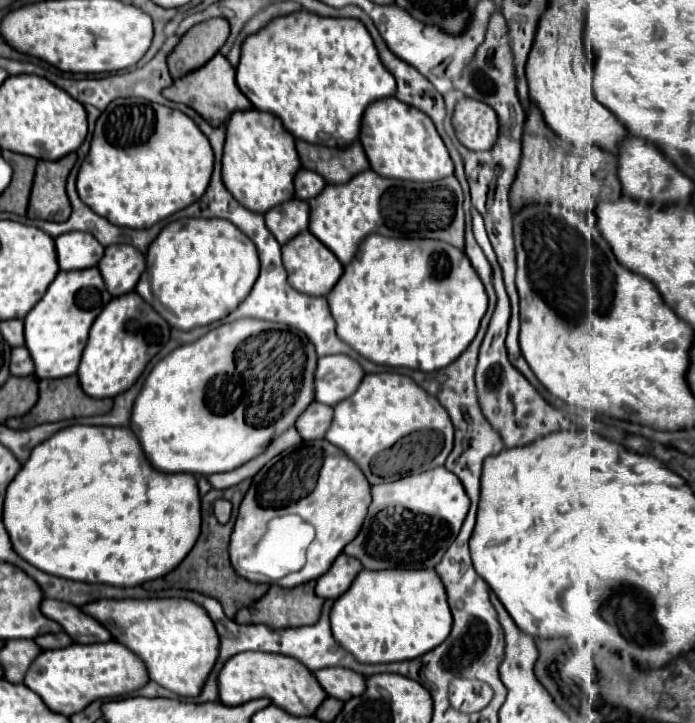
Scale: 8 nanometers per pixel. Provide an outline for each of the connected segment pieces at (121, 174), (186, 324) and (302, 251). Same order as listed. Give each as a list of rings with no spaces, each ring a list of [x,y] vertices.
[[[118,98],[110,102],[110,106],[96,120],[90,152],[80,166],[76,188],[86,206],[116,226],[150,228],[158,220],[164,220],[170,214],[190,206],[190,202],[196,202],[206,192],[212,164],[214,154],[208,138],[186,114],[168,106],[146,102],[142,98]]]
[[[186,218],[170,222],[150,244],[146,270],[136,292],[178,330],[208,326],[226,318],[250,294],[260,272],[254,242],[232,222],[220,218]]]
[[[308,230],[294,236],[290,242],[286,242],[282,246],[282,260],[284,260],[284,268],[288,272],[290,284],[298,292],[304,292],[310,296],[326,296],[344,272],[344,266],[340,264],[340,260]]]

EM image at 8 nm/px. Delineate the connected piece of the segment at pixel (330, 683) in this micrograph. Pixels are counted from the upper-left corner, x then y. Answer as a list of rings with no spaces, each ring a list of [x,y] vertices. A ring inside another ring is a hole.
[[[322,668],[316,672],[316,678],[328,696],[344,702],[348,698],[360,696],[366,690],[366,676],[348,668]]]

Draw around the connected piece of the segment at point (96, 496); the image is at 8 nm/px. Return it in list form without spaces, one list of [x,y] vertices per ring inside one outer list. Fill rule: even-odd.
[[[68,426],[38,444],[8,486],[4,522],[14,550],[32,566],[70,580],[140,586],[172,572],[200,534],[200,494],[196,476],[166,474],[150,466],[130,428]]]

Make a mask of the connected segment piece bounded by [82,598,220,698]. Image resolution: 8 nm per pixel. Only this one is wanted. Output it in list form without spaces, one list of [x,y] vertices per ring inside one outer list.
[[[124,598],[96,600],[82,608],[86,614],[102,622],[120,644],[136,652],[150,674],[150,680],[180,694],[198,696],[218,660],[220,638],[208,612],[188,598]]]

